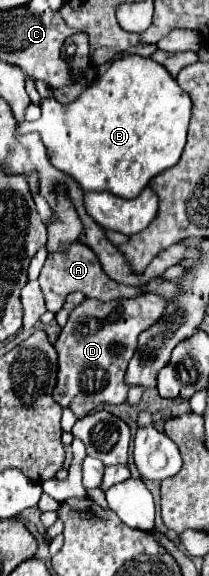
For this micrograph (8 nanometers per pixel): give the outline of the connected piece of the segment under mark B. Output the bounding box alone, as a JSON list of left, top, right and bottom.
[17,55,191,199]

